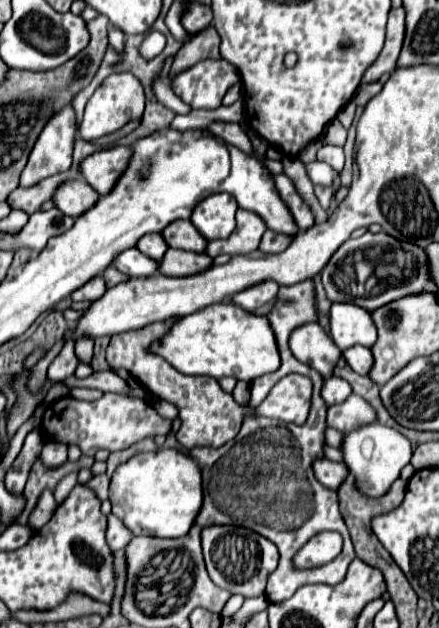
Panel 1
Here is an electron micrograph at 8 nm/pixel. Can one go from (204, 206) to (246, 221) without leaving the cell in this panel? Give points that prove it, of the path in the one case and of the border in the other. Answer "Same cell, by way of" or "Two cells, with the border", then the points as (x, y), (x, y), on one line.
Two cells, with the border (207, 240), (212, 241), (217, 239), (228, 239), (231, 236), (231, 233), (233, 233), (236, 227), (236, 212), (238, 211), (238, 208)

